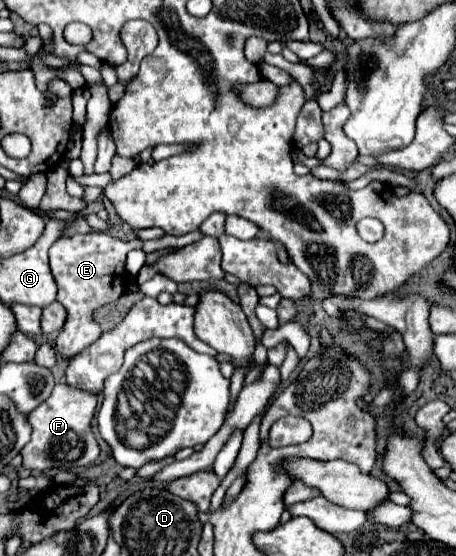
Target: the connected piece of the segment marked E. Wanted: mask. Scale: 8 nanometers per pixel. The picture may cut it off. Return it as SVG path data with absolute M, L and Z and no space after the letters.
M92 231L86 235L60 237L50 247L50 271L58 285L56 301L60 301L68 311L66 325L62 327L62 331L56 339L56 351L62 355L62 359L70 361L80 351L84 351L84 347L90 347L102 335L102 329L94 323L92 313L94 313L94 309L98 309L106 303L112 303L120 295L126 293L126 267L124 265L126 265L128 251L142 249L146 253L152 253L158 249L182 249L186 245L197 242L200 237L204 237L200 231L182 235L182 237L166 235L166 237L154 239L154 241L140 241L140 239L122 241L122 239L116 239L106 233L98 233L98 231Z

